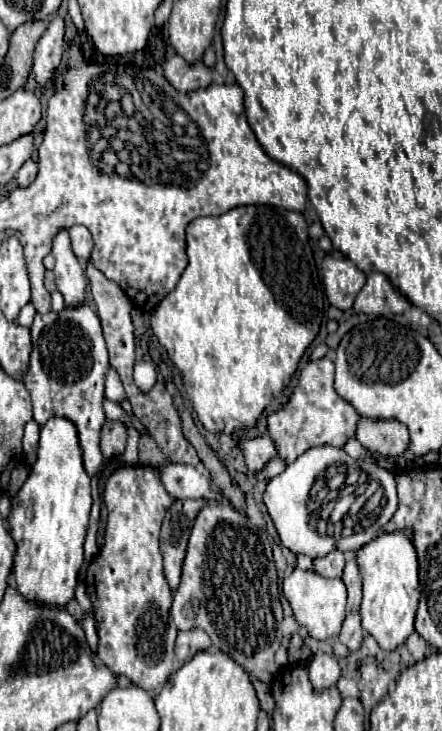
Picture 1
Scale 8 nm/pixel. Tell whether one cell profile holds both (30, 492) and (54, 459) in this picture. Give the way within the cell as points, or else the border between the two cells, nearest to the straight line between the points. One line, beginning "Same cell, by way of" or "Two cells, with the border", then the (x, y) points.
Same cell, by way of (27, 489), (37, 481)

